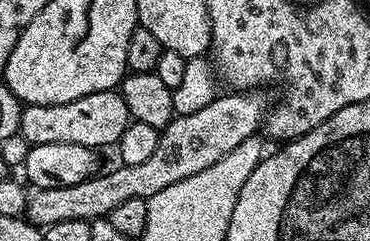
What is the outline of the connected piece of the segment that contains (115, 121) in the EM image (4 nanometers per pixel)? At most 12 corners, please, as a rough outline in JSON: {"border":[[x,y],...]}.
{"border":[[119,90],[27,105],[29,143],[119,144],[130,122]]}

